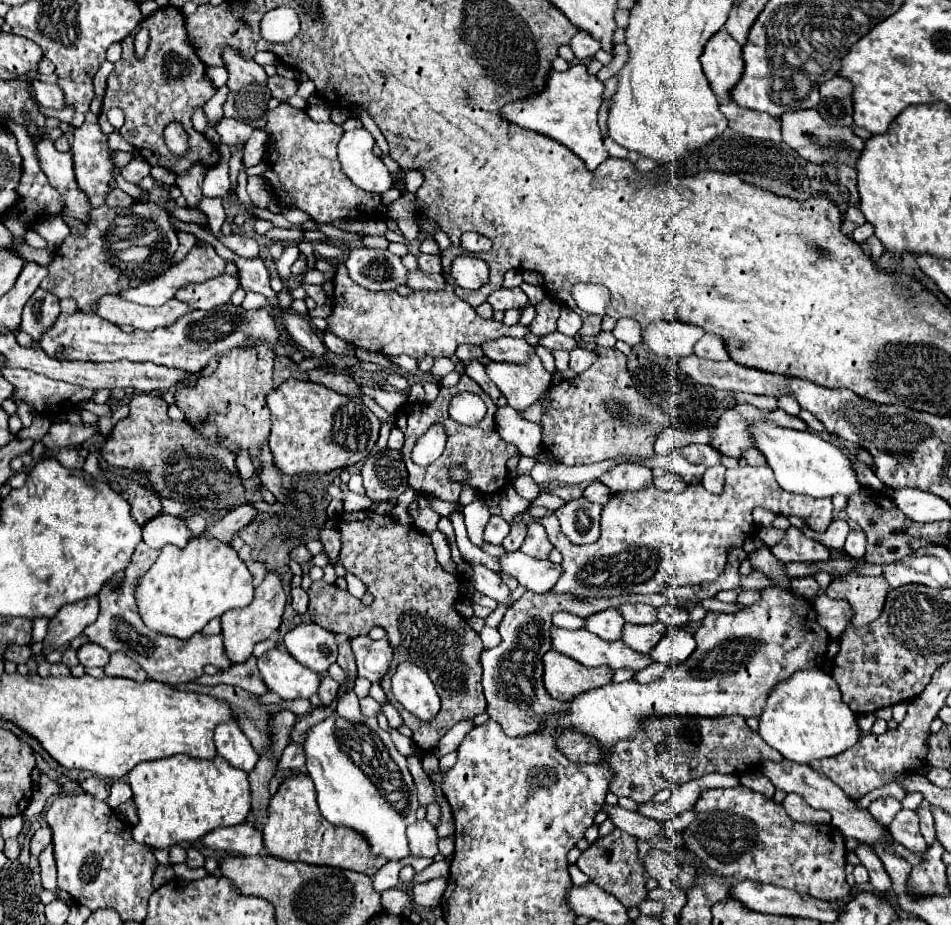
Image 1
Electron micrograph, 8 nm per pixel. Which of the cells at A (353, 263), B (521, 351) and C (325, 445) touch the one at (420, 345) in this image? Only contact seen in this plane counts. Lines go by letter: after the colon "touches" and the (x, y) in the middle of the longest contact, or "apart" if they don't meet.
A: touches (362, 285)
B: touches (503, 336)
C: apart

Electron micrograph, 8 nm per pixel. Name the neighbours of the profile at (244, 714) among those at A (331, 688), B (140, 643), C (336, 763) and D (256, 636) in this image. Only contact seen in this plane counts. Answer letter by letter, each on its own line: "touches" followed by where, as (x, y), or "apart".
A: apart
B: touches (183, 682)
C: apart
D: apart

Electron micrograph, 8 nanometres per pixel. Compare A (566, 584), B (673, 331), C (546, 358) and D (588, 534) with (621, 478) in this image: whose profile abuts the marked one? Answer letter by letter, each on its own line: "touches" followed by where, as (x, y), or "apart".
A: touches (635, 489)
B: apart
C: apart
D: apart

